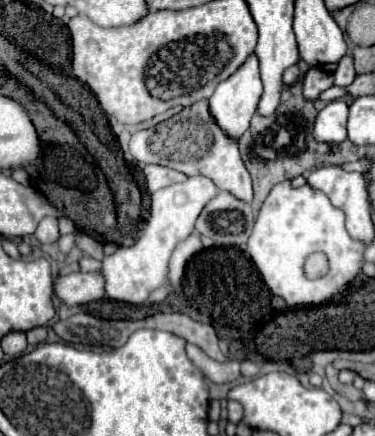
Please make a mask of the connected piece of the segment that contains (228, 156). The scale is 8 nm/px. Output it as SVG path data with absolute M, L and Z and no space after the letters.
M198 101L192 103L188 107L184 107L178 115L154 125L152 129L144 129L144 131L136 131L130 139L130 153L132 157L140 163L140 165L148 165L148 163L158 163L158 165L166 165L172 169L178 169L186 175L206 175L208 179L214 181L214 185L222 191L230 191L232 195L236 195L238 199L250 203L252 201L252 179L250 173L246 171L246 165L242 163L240 157L240 149L238 149L238 139L230 139L220 127L218 123L214 123L214 117L210 115L210 105L208 101Z

